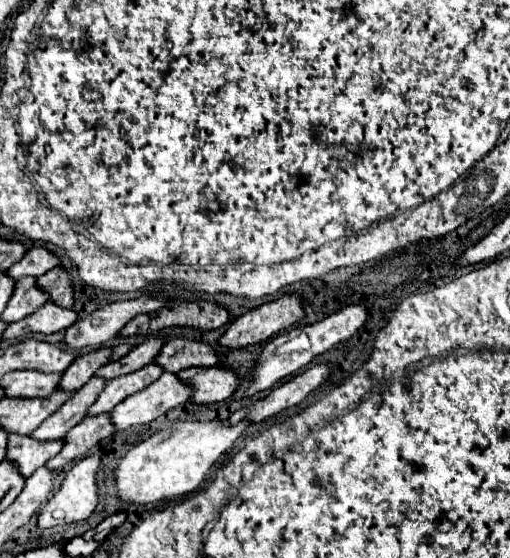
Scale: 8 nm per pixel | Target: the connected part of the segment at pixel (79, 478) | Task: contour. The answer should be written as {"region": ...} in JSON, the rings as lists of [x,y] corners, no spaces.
{"region":[[[89,455],[81,461],[77,461],[73,465],[73,469],[65,475],[61,489],[41,507],[39,517],[37,517],[37,527],[49,529],[49,527],[57,527],[63,523],[75,523],[75,521],[87,519],[95,511],[95,505],[97,505],[97,485],[95,485],[97,469],[99,469],[99,457],[97,455]]]}

